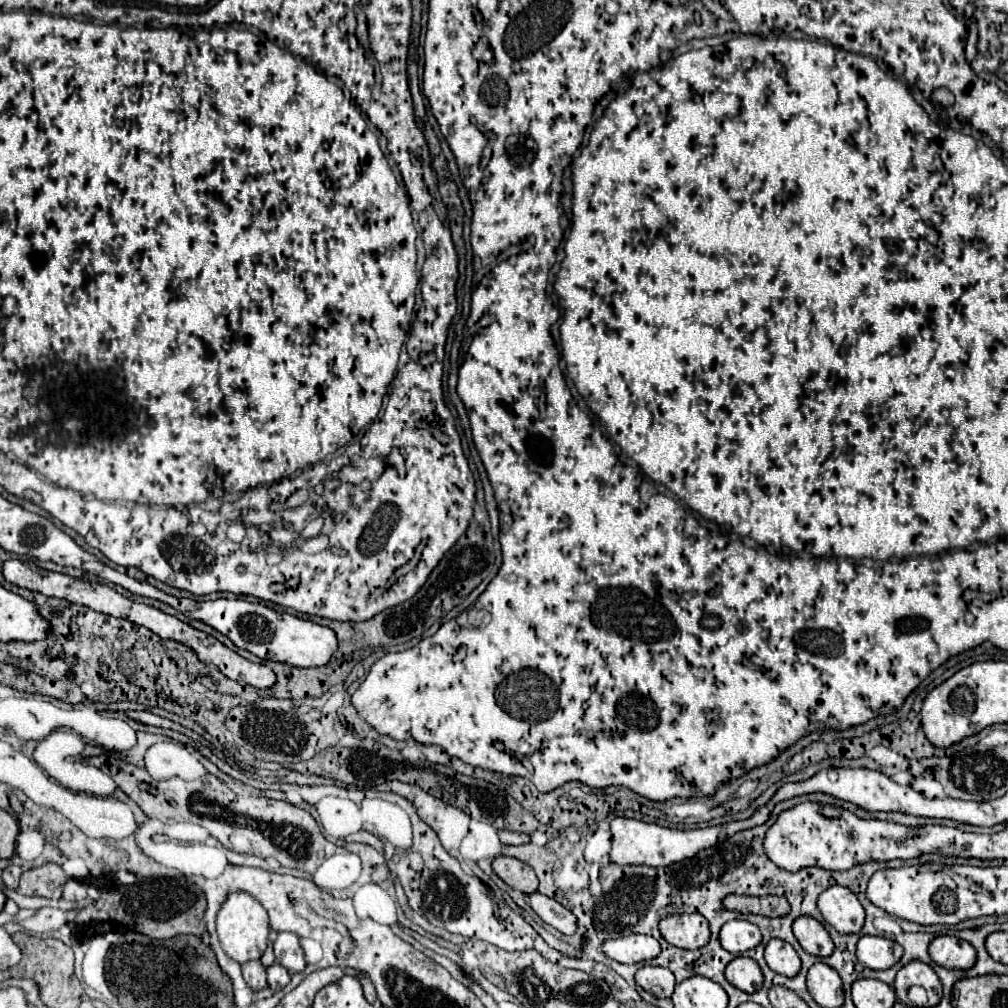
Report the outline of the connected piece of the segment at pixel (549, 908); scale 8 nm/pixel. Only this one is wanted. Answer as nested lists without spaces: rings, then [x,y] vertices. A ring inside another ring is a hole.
[[[533,892],[527,896],[527,902],[545,924],[551,924],[561,934],[573,934],[575,932],[575,916],[567,908],[563,908],[557,900],[543,896],[539,892]]]

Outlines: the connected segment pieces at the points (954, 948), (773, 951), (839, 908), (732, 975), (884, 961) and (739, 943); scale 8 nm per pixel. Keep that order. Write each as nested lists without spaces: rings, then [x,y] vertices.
[[[937,936],[929,944],[929,956],[935,964],[943,968],[961,968],[967,970],[975,964],[975,948],[967,940],[955,936]]]
[[[777,938],[769,940],[767,944],[765,962],[769,964],[773,972],[783,974],[783,976],[795,976],[801,970],[801,958],[793,950],[793,946]]]
[[[831,886],[819,896],[823,918],[841,934],[859,932],[865,922],[865,910],[857,896],[845,886]]]
[[[737,956],[727,964],[725,978],[729,984],[733,984],[735,988],[747,994],[757,992],[763,986],[763,972],[759,964],[753,958],[745,958],[745,956]]]
[[[861,936],[857,942],[857,958],[863,966],[873,970],[885,970],[899,962],[903,948],[899,942],[883,936]]]
[[[729,920],[719,932],[721,946],[731,954],[741,954],[755,948],[761,942],[761,932],[747,920]]]

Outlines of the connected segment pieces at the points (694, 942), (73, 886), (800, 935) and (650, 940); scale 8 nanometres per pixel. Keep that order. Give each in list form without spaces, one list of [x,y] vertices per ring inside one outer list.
[[[673,914],[659,922],[661,936],[685,950],[697,950],[709,942],[709,924],[701,914]]]
[[[67,880],[63,888],[63,898],[65,900],[83,900],[87,896],[87,888],[79,880]]]
[[[799,916],[793,922],[793,934],[801,948],[813,956],[825,958],[833,952],[833,940],[829,932],[823,928],[821,922],[817,922],[811,916]]]
[[[631,934],[627,938],[607,940],[601,946],[601,950],[603,954],[607,954],[609,958],[621,964],[645,962],[645,960],[655,958],[661,952],[659,942],[653,936],[645,936],[645,934]]]

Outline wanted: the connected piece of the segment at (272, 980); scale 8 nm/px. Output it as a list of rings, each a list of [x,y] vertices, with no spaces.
[[[271,964],[267,968],[267,982],[269,982],[269,988],[273,992],[281,990],[283,986],[287,986],[289,980],[291,980],[291,976],[289,976],[287,968],[281,968],[281,964]]]

